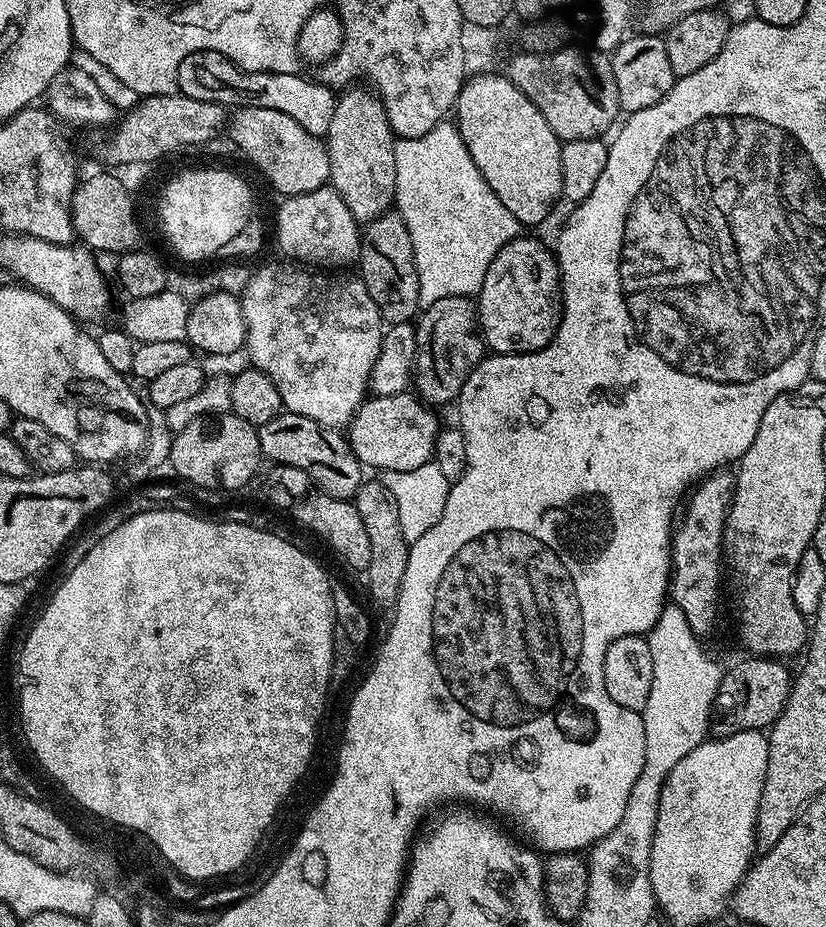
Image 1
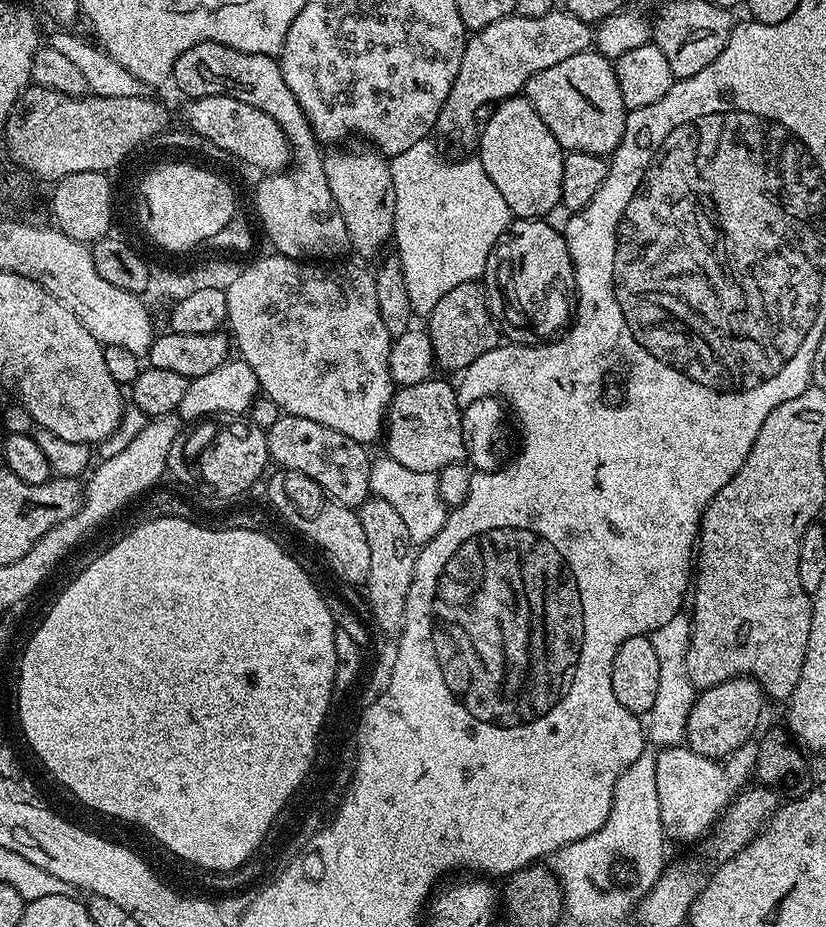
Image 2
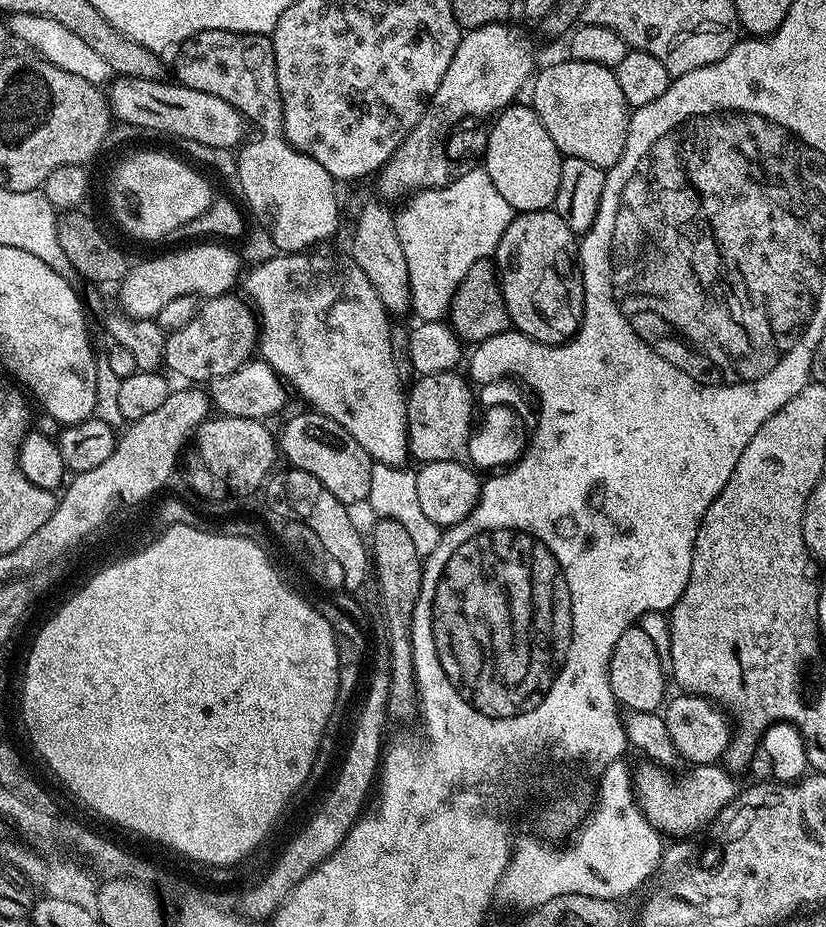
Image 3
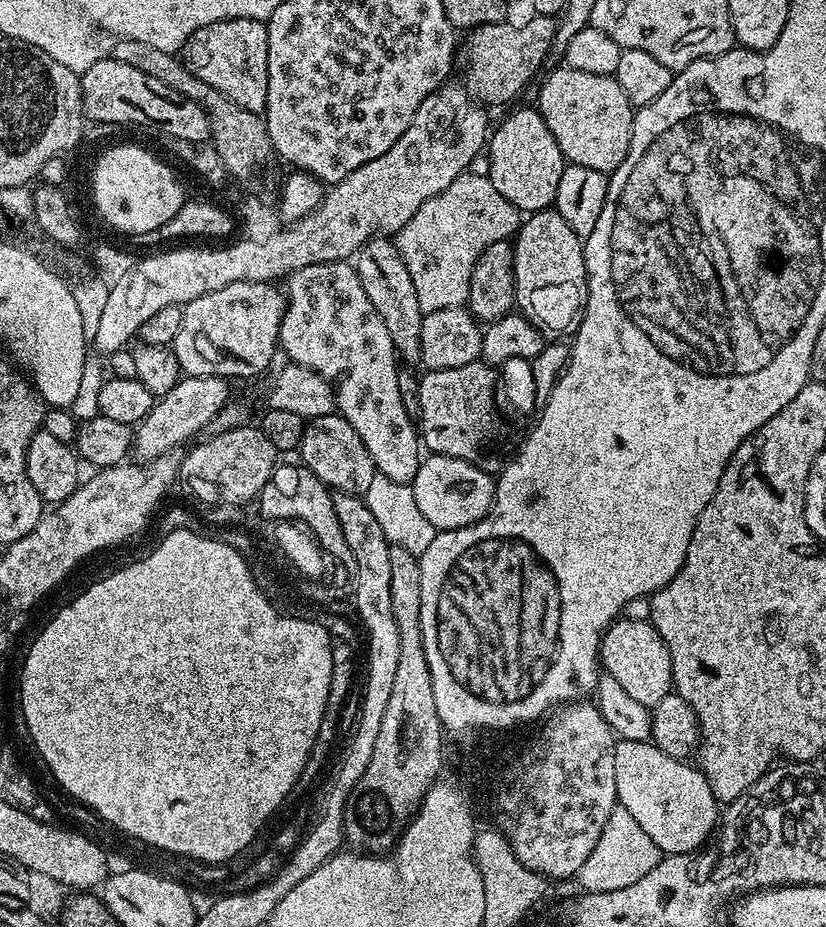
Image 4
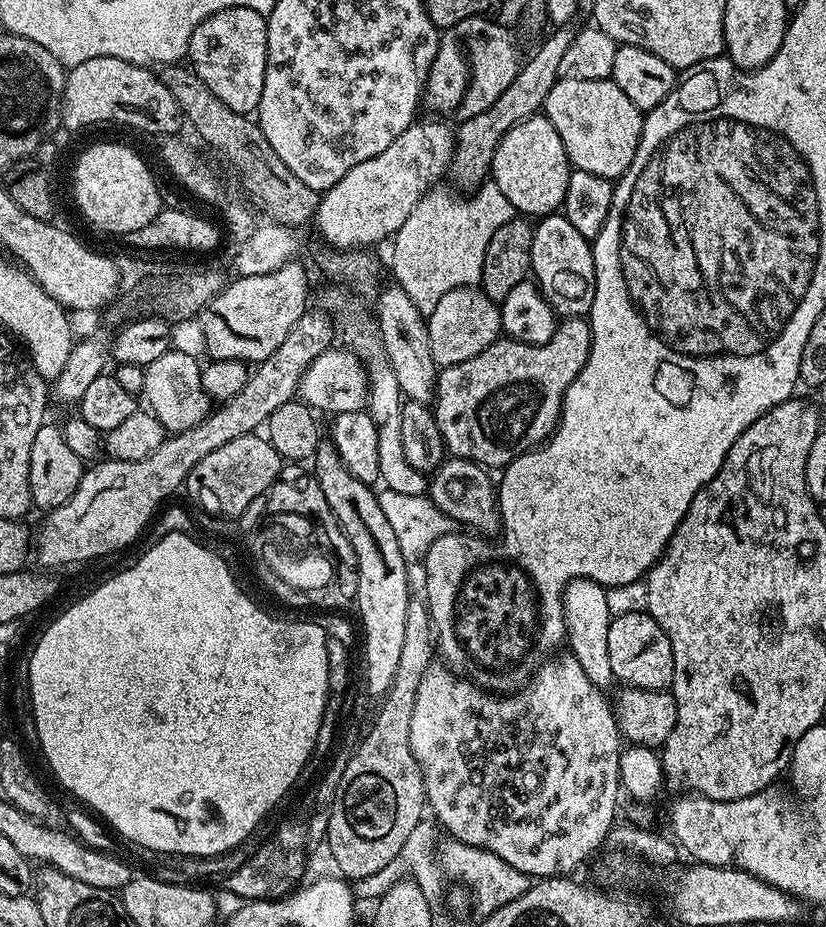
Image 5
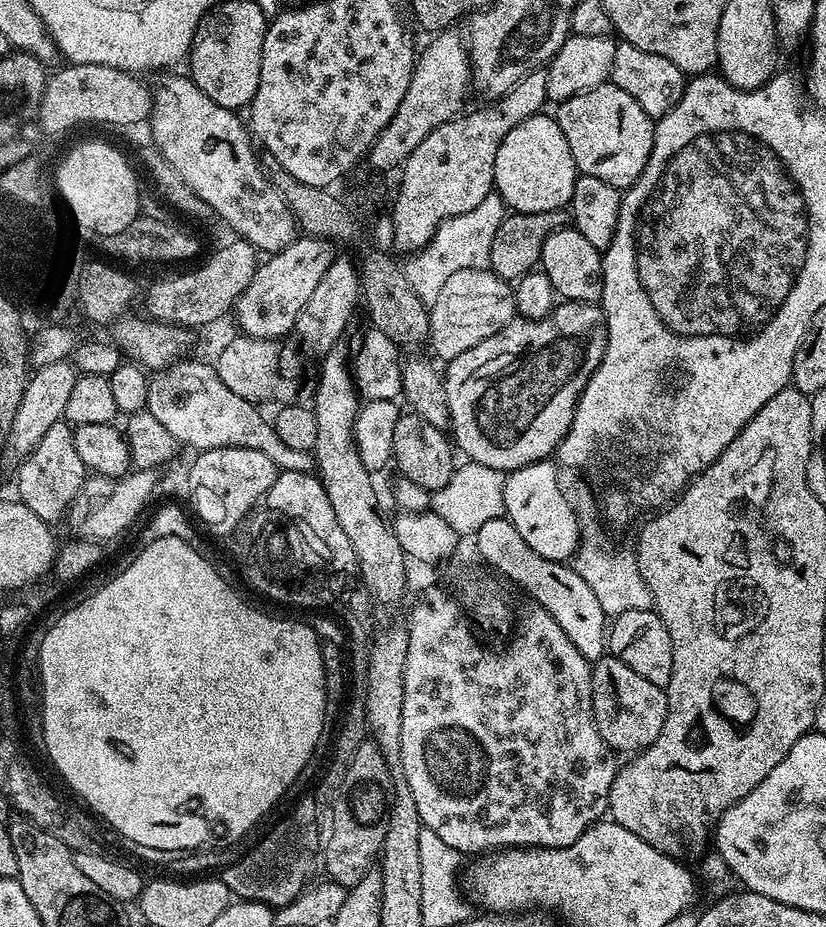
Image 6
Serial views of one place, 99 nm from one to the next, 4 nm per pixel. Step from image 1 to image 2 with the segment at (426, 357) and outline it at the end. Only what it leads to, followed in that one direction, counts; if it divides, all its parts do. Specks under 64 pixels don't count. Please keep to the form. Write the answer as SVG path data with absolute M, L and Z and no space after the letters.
M480 280L462 282L447 292L426 317L426 331L432 351L436 353L436 364L453 374L463 372L482 354L500 347L502 343L502 329L492 319L488 296Z

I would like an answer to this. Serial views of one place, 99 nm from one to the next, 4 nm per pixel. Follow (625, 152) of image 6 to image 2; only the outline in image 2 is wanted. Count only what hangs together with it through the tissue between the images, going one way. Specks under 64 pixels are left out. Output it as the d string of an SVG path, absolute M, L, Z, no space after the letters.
M598 51L579 52L574 58L538 70L525 82L523 95L561 148L569 152L608 158L622 142L628 112L622 102L622 90L618 90L613 61Z

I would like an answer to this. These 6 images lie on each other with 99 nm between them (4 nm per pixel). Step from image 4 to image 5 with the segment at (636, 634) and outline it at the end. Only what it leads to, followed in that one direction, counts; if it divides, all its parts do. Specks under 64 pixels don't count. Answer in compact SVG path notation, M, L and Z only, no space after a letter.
M647 611L612 617L606 654L610 654L613 677L621 685L641 688L647 692L663 692L671 685L674 650L670 650L670 638L666 638L662 626L658 626L658 622Z

